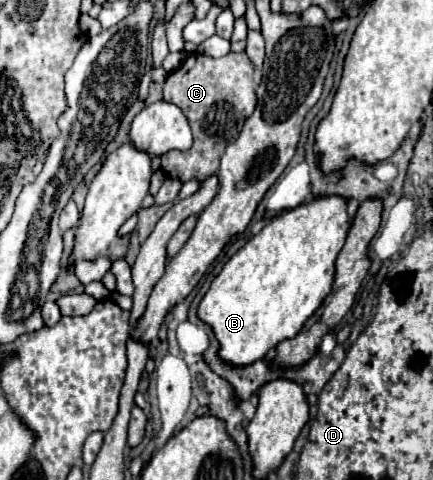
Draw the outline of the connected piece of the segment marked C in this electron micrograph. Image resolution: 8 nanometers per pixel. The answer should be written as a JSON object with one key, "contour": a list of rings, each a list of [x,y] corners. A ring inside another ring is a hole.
{"contour":[[[192,52],[180,70],[168,74],[164,82],[164,100],[176,104],[188,118],[192,128],[194,144],[190,150],[170,150],[162,156],[162,172],[180,182],[192,178],[206,180],[216,174],[220,166],[220,156],[224,148],[234,142],[242,130],[244,120],[256,108],[256,84],[254,84],[254,66],[248,60],[246,52],[234,54],[228,52],[222,58],[210,58],[200,52]]]}

